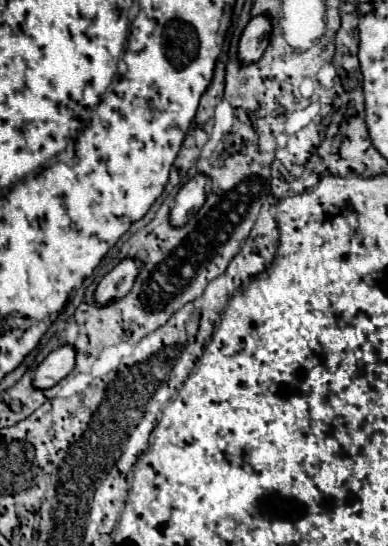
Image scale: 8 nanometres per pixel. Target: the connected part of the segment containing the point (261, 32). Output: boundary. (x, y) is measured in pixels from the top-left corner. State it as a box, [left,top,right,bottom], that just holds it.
[237,16,271,66]

